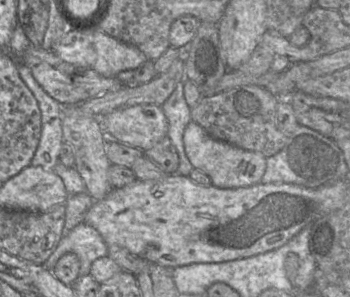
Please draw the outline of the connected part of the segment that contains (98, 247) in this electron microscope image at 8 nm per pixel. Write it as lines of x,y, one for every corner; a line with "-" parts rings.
83,222
64,234
54,252
43,263
53,270
57,261
66,253
74,253
80,261
79,277
90,273
91,264
98,258
108,255
108,247
100,233

